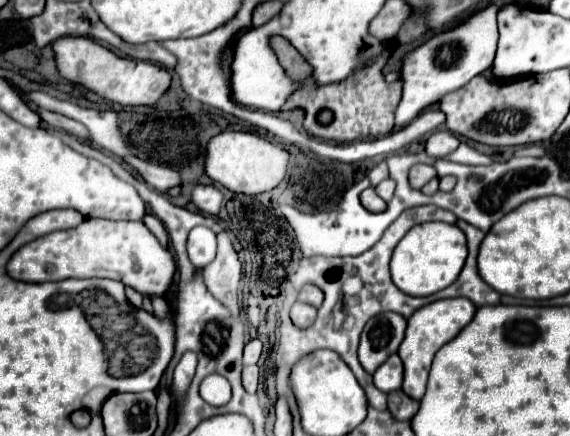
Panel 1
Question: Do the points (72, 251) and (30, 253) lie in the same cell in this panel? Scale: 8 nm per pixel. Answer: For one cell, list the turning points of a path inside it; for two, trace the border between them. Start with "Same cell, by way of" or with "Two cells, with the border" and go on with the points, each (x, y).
Same cell, by way of (41, 250)

